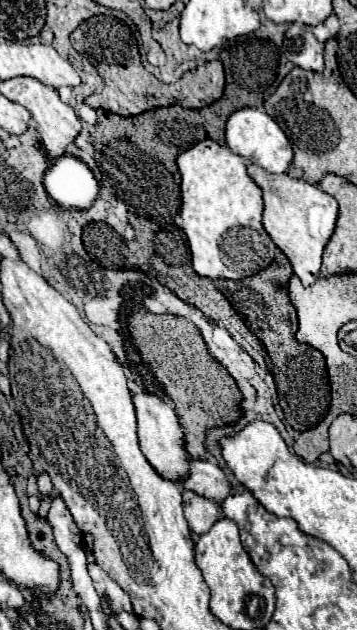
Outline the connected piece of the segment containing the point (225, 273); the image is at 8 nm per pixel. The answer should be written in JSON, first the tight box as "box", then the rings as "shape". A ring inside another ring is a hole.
{"box":[178,140,276,280],"shape":[[[202,140],[190,150],[182,152],[178,158],[178,170],[182,174],[182,230],[188,238],[192,250],[192,268],[198,276],[206,278],[230,278],[240,280],[264,270],[276,254],[276,246],[262,228],[262,190],[246,174],[246,160],[226,146],[216,144],[214,140]]]}

